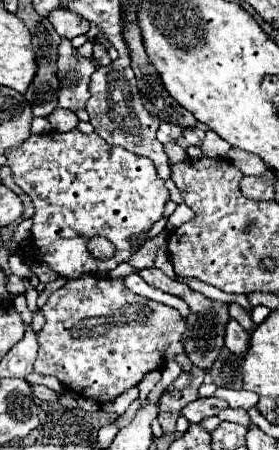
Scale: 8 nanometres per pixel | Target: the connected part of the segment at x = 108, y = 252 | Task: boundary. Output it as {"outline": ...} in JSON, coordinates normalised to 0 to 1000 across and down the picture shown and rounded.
{"outline":[[[326,531],[319,540],[319,558],[348,571],[348,576],[391,576],[405,567],[405,544],[376,531]]]}

